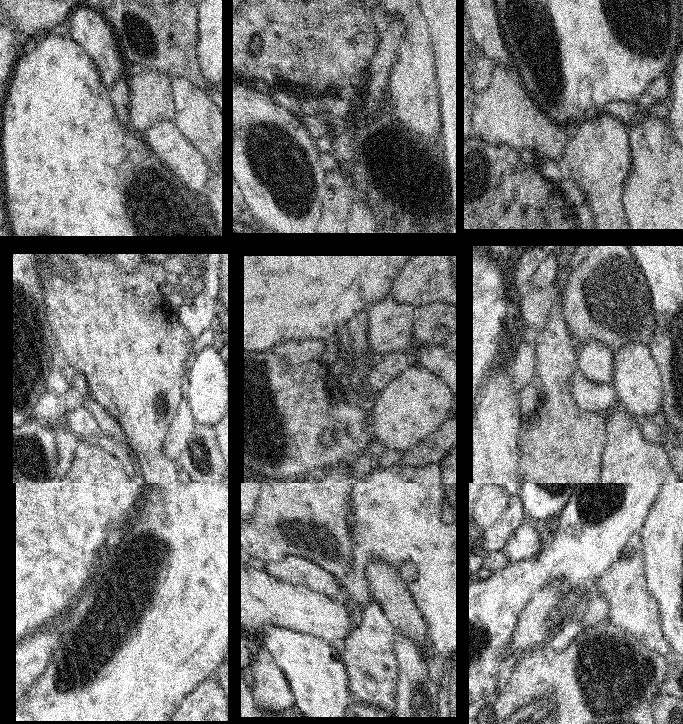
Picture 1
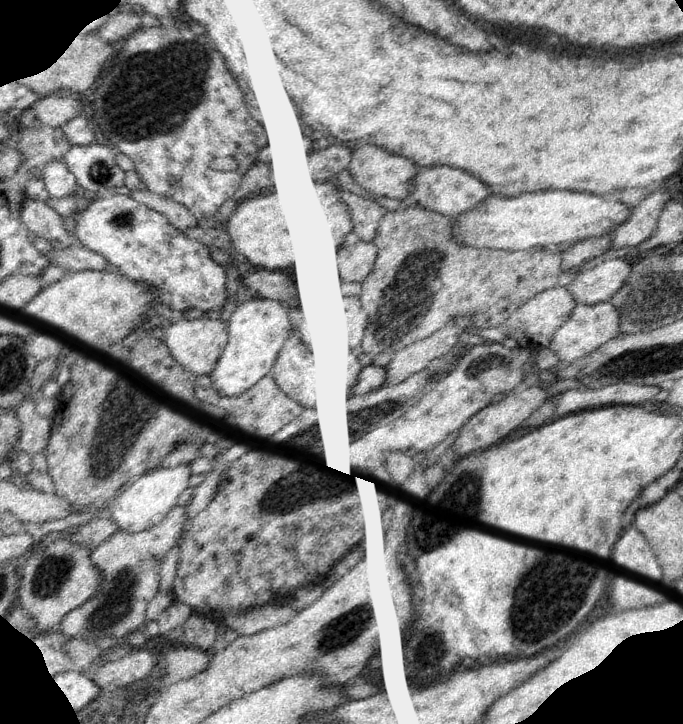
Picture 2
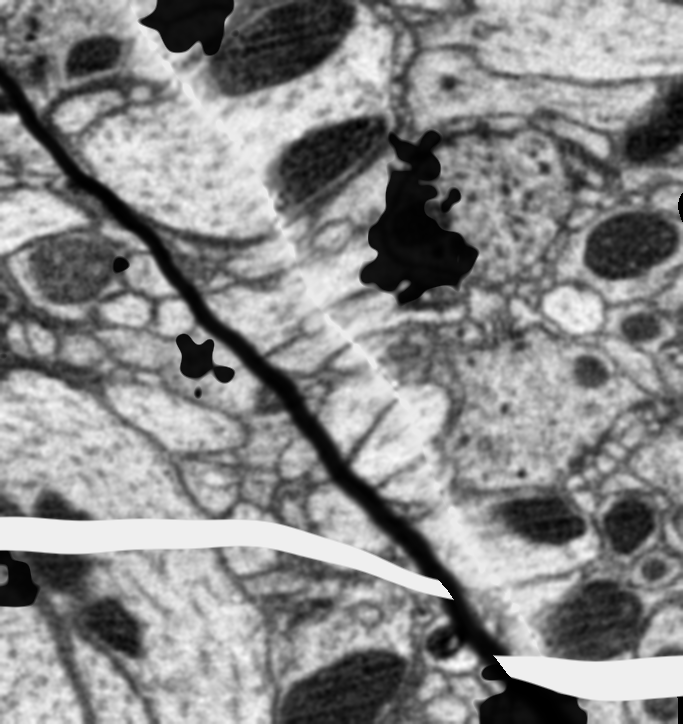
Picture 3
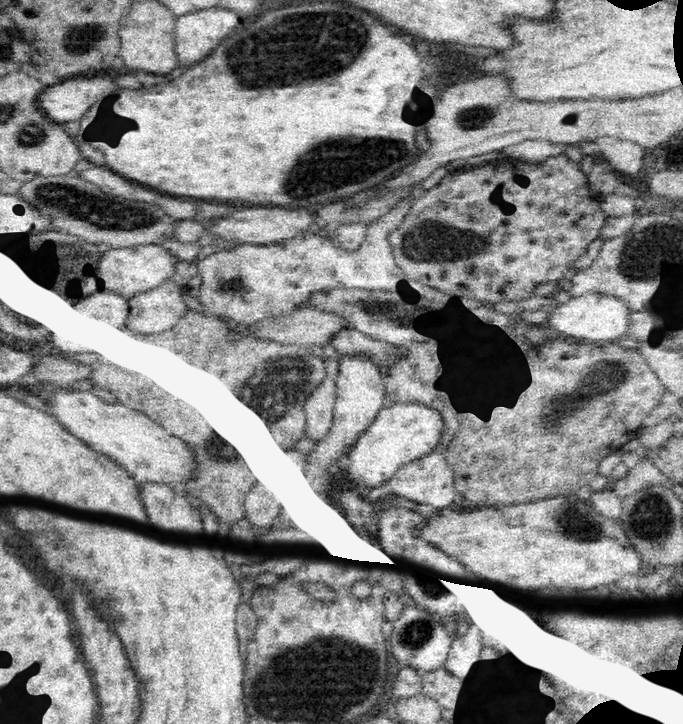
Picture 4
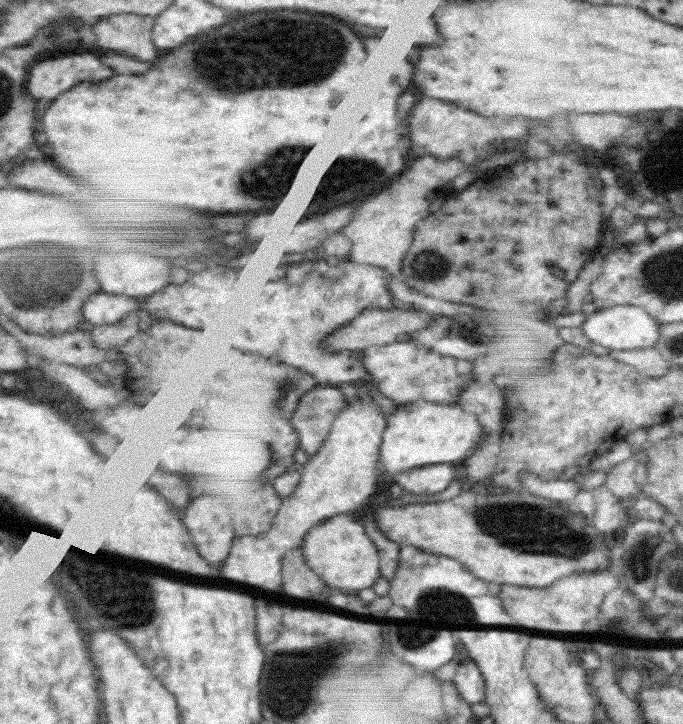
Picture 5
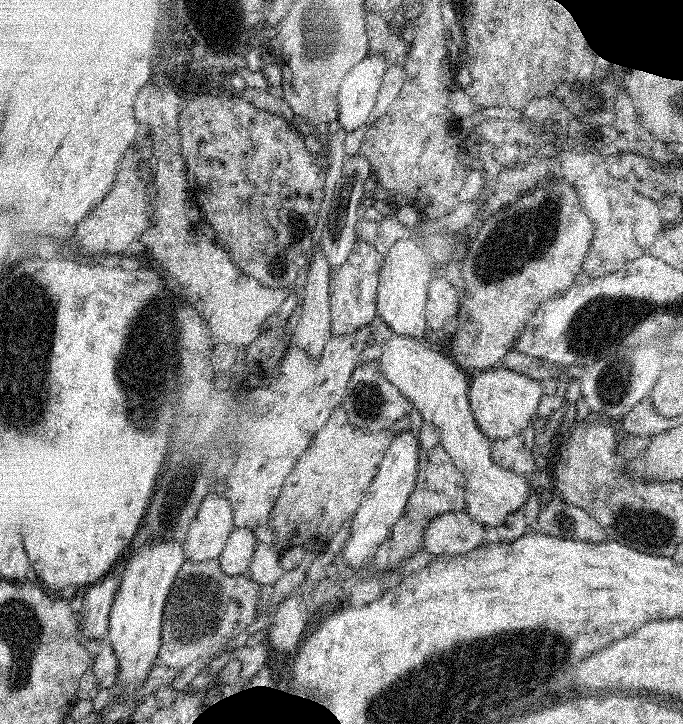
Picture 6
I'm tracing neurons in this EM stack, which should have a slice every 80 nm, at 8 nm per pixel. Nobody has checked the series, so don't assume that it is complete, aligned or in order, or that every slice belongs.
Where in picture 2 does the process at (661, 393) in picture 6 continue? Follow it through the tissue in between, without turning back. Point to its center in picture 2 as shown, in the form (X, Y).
(52, 111)

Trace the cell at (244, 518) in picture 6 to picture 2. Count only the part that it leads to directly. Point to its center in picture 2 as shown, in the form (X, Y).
(480, 372)

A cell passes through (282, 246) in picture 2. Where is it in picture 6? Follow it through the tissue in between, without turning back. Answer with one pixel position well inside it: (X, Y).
(500, 401)

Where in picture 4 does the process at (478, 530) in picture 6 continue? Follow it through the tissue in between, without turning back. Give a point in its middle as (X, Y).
(171, 513)

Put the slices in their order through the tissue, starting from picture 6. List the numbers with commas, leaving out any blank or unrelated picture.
6, 5, 1, 3, 4, 2

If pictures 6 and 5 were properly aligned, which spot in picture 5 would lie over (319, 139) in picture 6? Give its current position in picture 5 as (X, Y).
(576, 295)

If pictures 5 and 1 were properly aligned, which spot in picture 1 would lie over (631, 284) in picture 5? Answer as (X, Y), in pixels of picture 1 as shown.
(257, 126)

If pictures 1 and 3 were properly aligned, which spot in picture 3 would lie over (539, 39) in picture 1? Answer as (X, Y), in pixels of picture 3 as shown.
(309, 159)

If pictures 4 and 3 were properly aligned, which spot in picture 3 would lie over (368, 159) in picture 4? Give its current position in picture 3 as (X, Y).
(352, 144)

